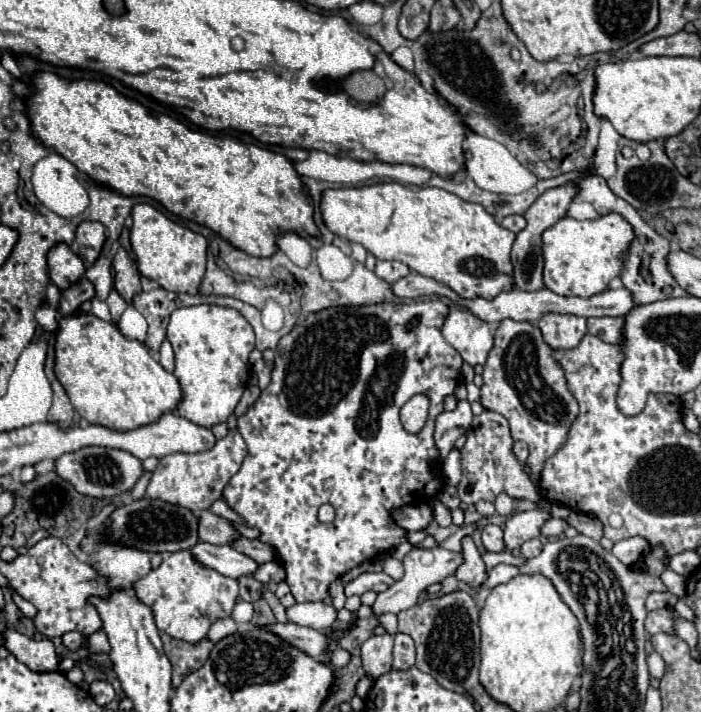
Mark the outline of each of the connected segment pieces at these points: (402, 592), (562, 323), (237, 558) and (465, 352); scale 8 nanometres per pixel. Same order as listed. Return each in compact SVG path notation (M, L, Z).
M433 547L433 549L411 549L411 553L403 559L403 565L405 565L405 575L401 581L393 583L387 591L379 593L377 595L377 601L373 605L373 611L375 613L399 613L399 611L405 611L405 609L411 609L417 601L419 601L419 593L433 585L433 583L441 583L445 577L449 575L455 575L457 567L463 563L463 553L453 553L453 551L447 551L443 547Z
M545 313L537 327L543 333L543 341L551 349L573 349L587 333L587 321L577 315Z
M197 543L191 549L191 553L205 567L211 567L211 569L215 569L221 575L231 577L231 579L239 579L243 575L253 575L259 569L259 563L255 563L245 553L239 553L231 545Z
M451 309L443 327L443 337L453 345L465 363L485 365L489 351L493 349L493 325L481 321L469 311Z

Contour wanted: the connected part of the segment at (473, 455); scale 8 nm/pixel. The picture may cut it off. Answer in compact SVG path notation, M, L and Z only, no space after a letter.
M483 411L479 417L473 419L471 431L467 433L467 443L461 449L461 469L463 477L457 485L459 499L463 503L477 503L481 499L495 501L499 493L505 493L513 499L529 499L539 501L539 487L531 481L531 477L525 473L523 465L513 455L513 437L509 431L509 423L501 413L495 411Z

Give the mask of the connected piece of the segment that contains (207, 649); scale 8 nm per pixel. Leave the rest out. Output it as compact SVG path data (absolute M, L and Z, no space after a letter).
M161 633L161 641L163 641L163 651L173 665L173 683L171 683L173 689L177 689L177 685L181 685L181 681L189 673L193 673L201 665L205 665L207 657L213 649L213 643L207 639L199 641L197 645L189 645L187 641L179 641L179 639L169 637L167 633Z

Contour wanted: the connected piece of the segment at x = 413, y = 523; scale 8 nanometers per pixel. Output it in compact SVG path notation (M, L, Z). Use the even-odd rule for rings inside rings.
M413 503L391 511L391 519L405 531L419 531L433 521L433 513L425 503Z

